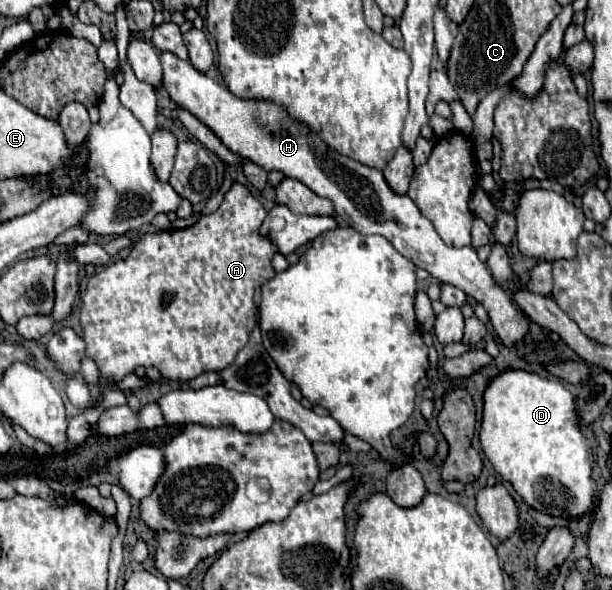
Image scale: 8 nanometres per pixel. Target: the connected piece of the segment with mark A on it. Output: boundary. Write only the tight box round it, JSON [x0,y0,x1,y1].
[80,183,278,381]

